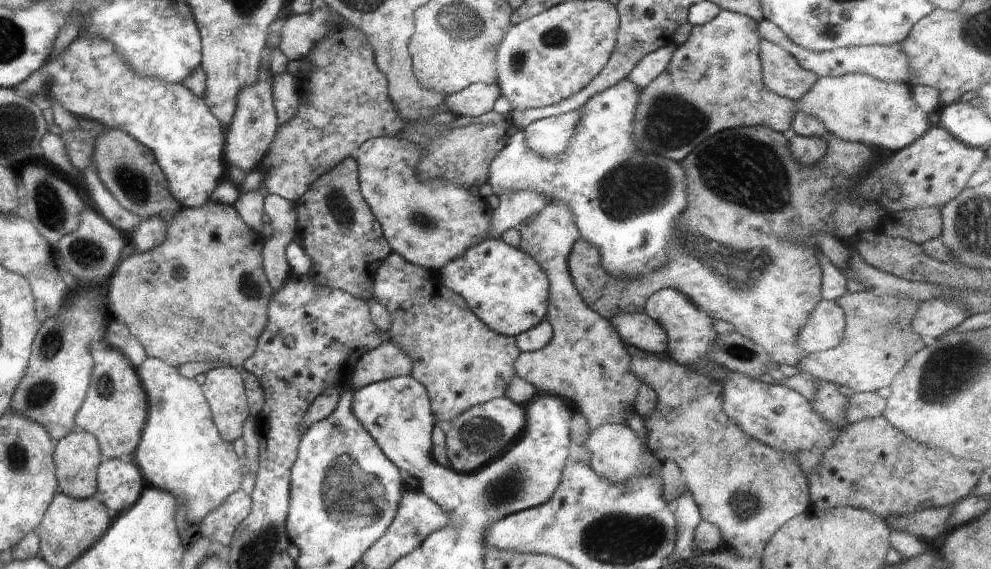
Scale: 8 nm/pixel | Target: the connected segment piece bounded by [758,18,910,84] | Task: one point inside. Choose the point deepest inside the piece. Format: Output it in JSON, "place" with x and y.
{"place":[888,63]}

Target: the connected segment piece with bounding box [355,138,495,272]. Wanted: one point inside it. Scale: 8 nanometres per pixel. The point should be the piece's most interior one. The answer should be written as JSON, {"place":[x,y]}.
{"place":[429,226]}

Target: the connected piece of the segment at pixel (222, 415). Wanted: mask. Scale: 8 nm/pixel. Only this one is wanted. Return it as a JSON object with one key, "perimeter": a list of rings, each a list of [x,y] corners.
{"perimeter":[[[231,366],[215,367],[206,373],[201,387],[222,440],[233,443],[242,436],[244,421],[251,415],[240,371]]]}

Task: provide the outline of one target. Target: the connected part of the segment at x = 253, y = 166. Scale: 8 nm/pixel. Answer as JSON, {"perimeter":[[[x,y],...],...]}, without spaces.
{"perimeter":[[[262,75],[252,88],[242,88],[236,100],[236,112],[232,124],[225,133],[224,152],[232,168],[240,169],[246,174],[256,171],[262,158],[266,156],[270,144],[276,138],[279,129],[278,115],[275,111],[272,94],[272,79]]]}

